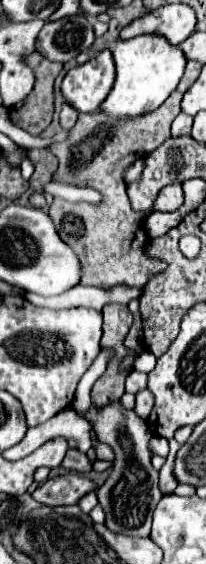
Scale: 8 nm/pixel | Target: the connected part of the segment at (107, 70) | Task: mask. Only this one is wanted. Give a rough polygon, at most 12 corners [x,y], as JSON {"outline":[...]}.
{"outline":[[112,52],[68,70],[62,94],[78,112],[96,112],[112,90]]}

